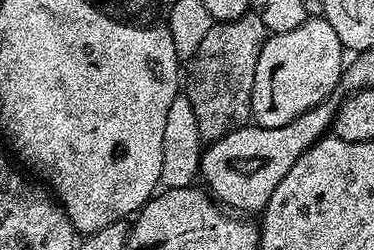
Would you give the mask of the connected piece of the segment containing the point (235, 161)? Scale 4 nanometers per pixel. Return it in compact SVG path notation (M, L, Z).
M325 102L306 110L306 114L294 118L286 126L249 126L211 141L203 149L200 158L200 176L205 180L203 183L207 191L221 205L237 213L263 213L266 202L270 202L270 194L274 194L278 182L286 178L286 170L290 170L290 166L298 162L300 155L331 129L336 110L335 103Z

